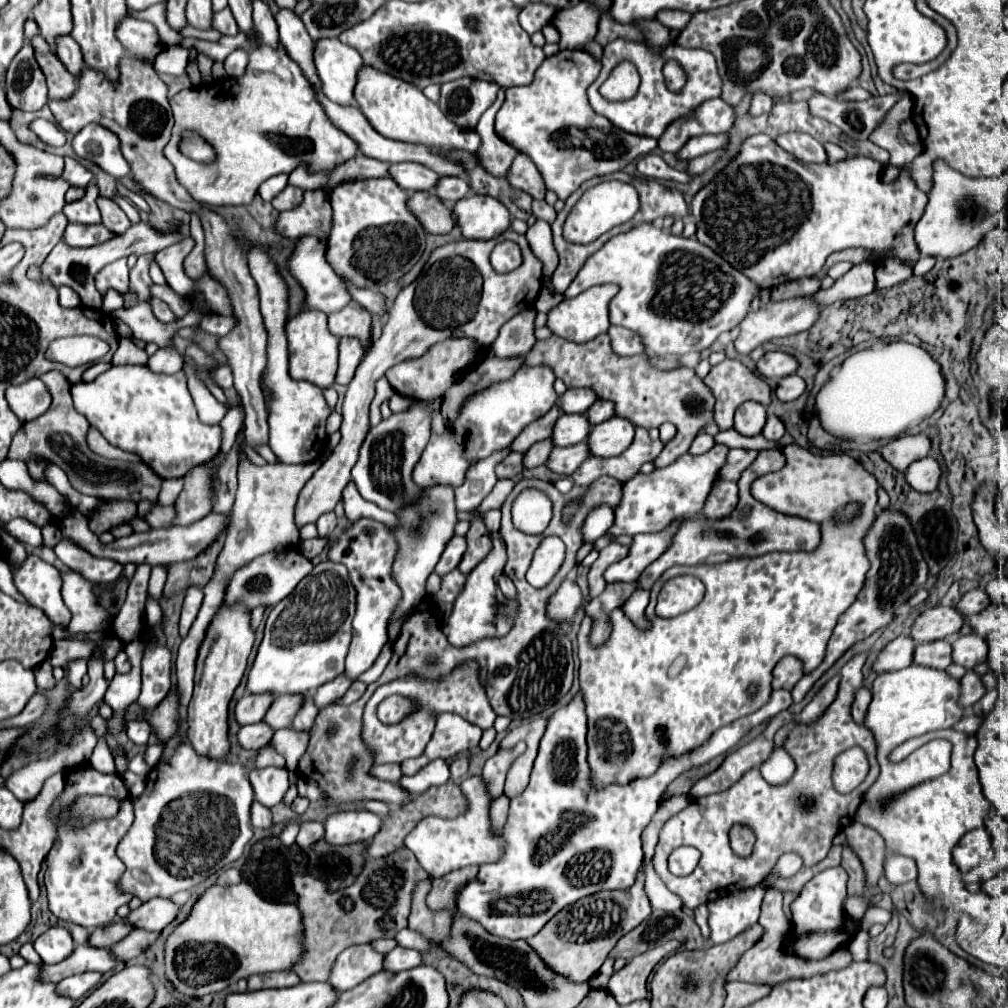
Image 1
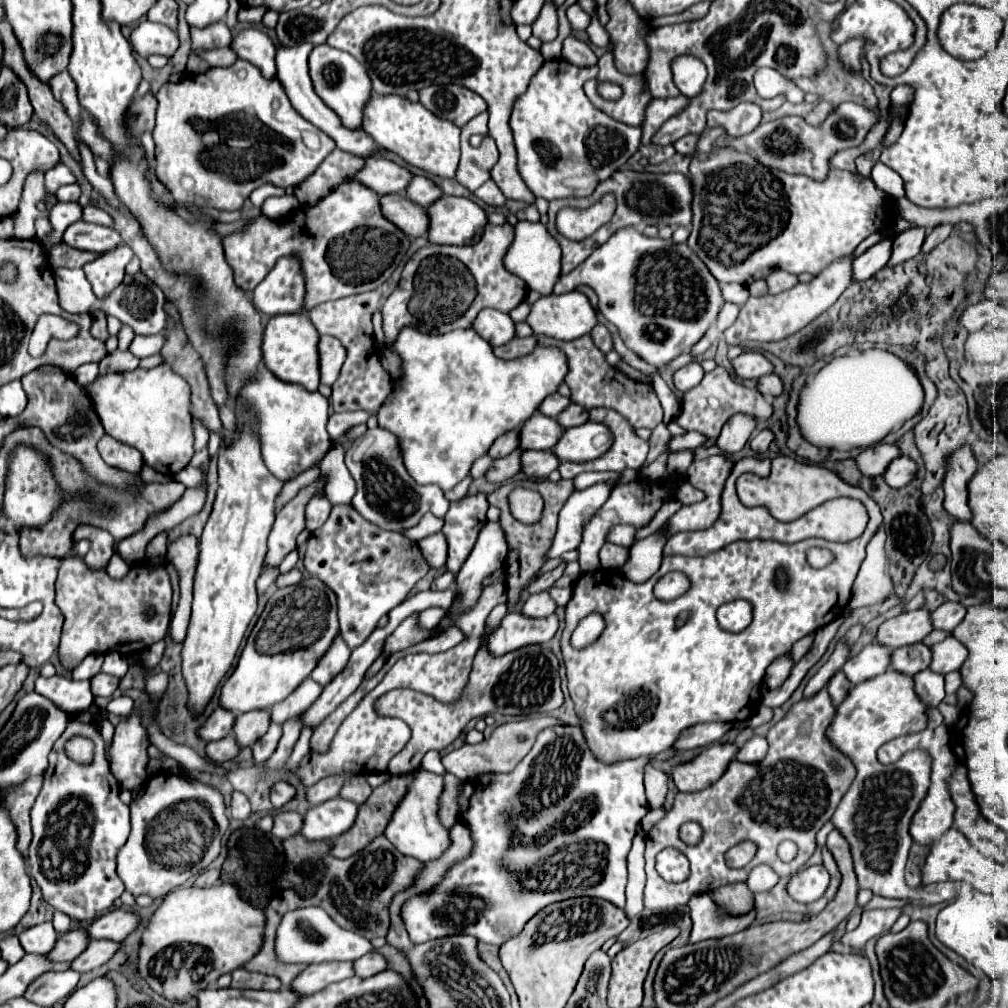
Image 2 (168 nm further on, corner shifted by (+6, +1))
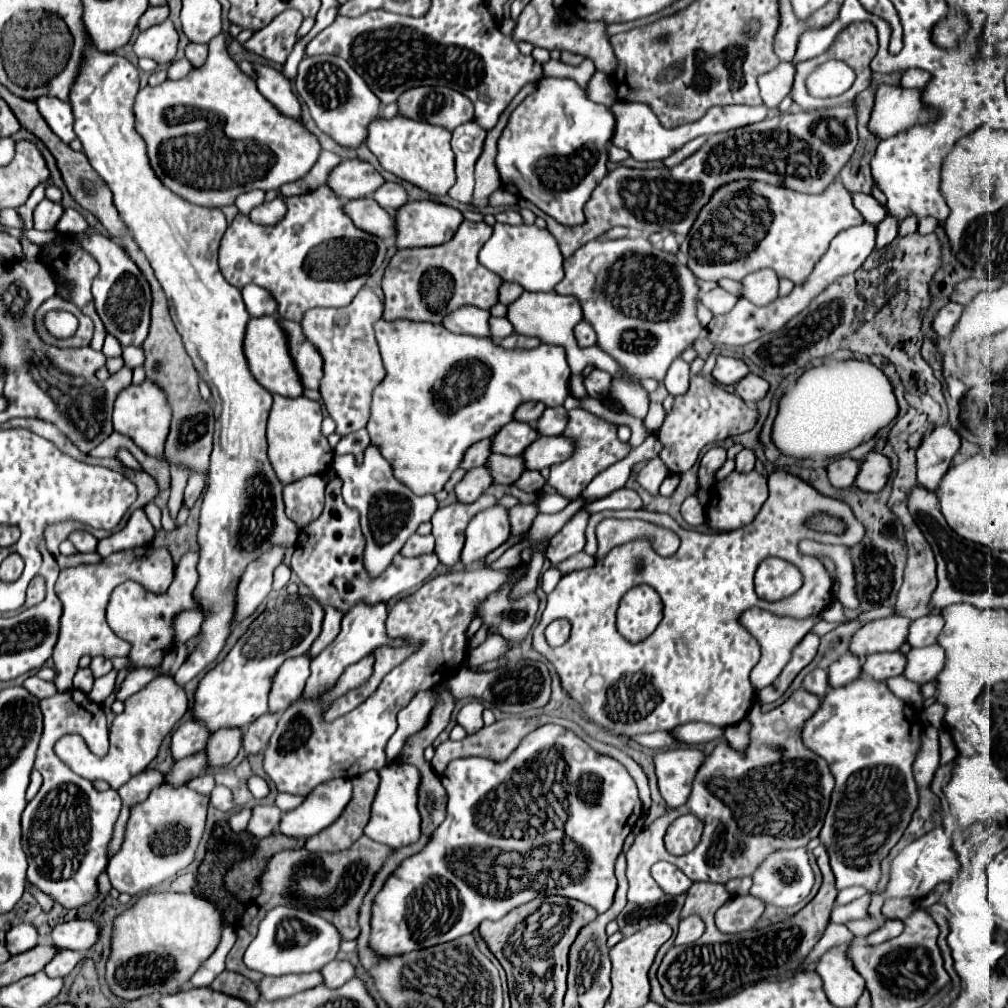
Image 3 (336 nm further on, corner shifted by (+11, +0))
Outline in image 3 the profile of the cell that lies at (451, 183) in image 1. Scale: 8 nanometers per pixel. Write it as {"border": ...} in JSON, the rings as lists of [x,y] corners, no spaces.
{"border":[[[383,183],[381,189],[377,189],[377,191],[373,193],[373,199],[375,199],[385,211],[391,213],[391,211],[395,211],[395,209],[399,209],[401,205],[407,203],[407,193],[405,193],[403,187],[397,185],[397,183]]]}

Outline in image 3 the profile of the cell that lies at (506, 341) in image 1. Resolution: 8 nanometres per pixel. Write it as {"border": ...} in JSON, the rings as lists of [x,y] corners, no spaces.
{"border":[[[461,307],[449,313],[441,325],[453,333],[467,333],[475,337],[489,337],[489,311],[477,307]]]}

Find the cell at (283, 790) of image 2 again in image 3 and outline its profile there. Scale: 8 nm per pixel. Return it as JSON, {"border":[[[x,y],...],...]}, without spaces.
{"border":[[[251,775],[251,777],[247,779],[247,787],[249,787],[249,791],[253,793],[255,799],[263,799],[263,797],[269,793],[267,781],[261,779],[261,777],[257,777],[257,775]]]}

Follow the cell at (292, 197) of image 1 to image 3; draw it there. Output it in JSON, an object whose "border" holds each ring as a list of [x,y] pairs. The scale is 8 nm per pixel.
{"border":[[[273,199],[271,203],[263,203],[255,209],[251,209],[251,213],[247,215],[253,223],[257,225],[277,225],[283,217],[285,217],[285,203],[283,199]]]}

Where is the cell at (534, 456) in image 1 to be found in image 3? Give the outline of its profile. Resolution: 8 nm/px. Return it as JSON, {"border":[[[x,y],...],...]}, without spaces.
{"border":[[[477,467],[465,473],[465,477],[457,483],[455,495],[457,501],[461,503],[473,503],[475,499],[479,499],[479,495],[491,485],[491,473],[485,467]]]}

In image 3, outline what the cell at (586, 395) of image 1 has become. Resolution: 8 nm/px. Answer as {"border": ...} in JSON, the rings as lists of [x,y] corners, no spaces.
{"border":[[[525,403],[525,405],[519,405],[517,407],[517,413],[513,413],[515,421],[523,421],[523,423],[529,423],[529,425],[535,425],[535,421],[541,417],[541,413],[545,411],[545,405],[543,403]]]}

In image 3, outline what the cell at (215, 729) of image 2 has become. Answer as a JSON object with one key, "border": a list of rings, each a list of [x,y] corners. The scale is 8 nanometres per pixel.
{"border":[[[185,721],[183,725],[179,725],[179,729],[173,733],[171,737],[171,757],[173,761],[179,761],[183,757],[191,757],[199,751],[205,749],[209,739],[209,731],[205,729],[205,725],[197,723],[197,721]]]}

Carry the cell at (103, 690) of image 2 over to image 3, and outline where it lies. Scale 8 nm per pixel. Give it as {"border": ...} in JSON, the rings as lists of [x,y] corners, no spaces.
{"border":[[[77,669],[77,673],[75,673],[75,677],[73,677],[73,687],[75,689],[79,689],[79,691],[91,691],[91,687],[93,687],[93,673],[89,671],[89,669]]]}

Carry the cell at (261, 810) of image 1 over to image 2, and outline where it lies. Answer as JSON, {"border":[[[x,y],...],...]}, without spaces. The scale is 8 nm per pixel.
{"border":[[[234,792],[234,794],[232,794],[230,814],[232,814],[232,818],[236,818],[236,820],[246,820],[246,818],[252,814],[250,802],[248,802],[248,798],[246,798],[242,792]]]}

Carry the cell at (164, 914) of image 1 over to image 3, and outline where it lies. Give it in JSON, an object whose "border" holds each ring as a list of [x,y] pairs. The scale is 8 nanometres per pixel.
{"border":[[[67,921],[51,931],[51,943],[57,945],[57,949],[85,953],[97,941],[97,935],[99,927],[93,921]]]}

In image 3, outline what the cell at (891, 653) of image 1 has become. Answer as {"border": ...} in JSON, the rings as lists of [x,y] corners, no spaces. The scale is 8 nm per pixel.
{"border":[[[851,653],[841,655],[835,663],[829,665],[827,677],[829,677],[829,687],[843,687],[851,681],[855,681],[861,673],[861,661],[853,657]]]}

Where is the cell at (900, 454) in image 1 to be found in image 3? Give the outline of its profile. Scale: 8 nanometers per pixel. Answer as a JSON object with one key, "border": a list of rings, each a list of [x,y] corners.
{"border":[[[837,459],[837,461],[831,461],[827,465],[827,479],[833,487],[837,489],[845,489],[845,487],[851,487],[855,477],[857,477],[857,471],[859,471],[859,463],[861,461],[853,461],[853,459]]]}

